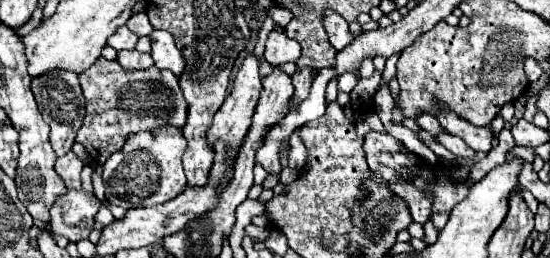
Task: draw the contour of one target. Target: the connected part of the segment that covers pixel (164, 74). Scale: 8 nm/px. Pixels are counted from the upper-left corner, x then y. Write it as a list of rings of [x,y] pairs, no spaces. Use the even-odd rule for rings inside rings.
[[[99,57],[95,67],[79,75],[85,95],[85,119],[77,131],[75,141],[81,143],[95,163],[105,163],[113,151],[119,151],[127,135],[137,131],[153,131],[163,123],[183,127],[187,117],[187,103],[183,99],[177,77],[167,69],[123,69],[117,61]]]

